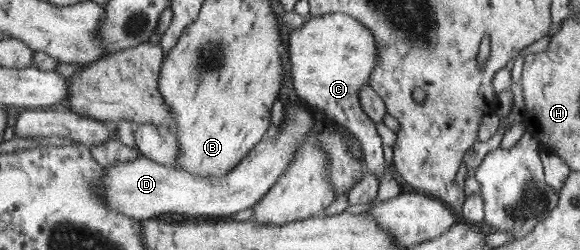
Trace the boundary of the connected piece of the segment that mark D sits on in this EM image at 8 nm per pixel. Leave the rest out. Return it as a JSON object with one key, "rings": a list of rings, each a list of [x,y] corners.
{"rings":[[[298,101],[284,104],[282,125],[279,126],[281,134],[265,135],[224,177],[192,175],[184,169],[166,167],[142,155],[134,160],[114,161],[106,166],[106,177],[101,182],[101,199],[106,200],[106,207],[112,211],[138,220],[162,218],[165,213],[225,218],[252,208],[273,190],[297,157],[301,145],[318,131],[320,124],[315,121],[314,113]]]}

